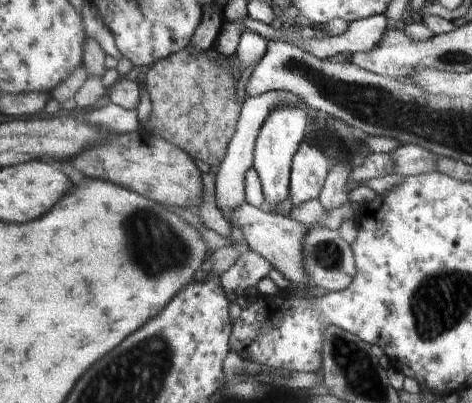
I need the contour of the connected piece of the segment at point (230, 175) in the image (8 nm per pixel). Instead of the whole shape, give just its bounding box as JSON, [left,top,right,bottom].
[209,91,307,222]

